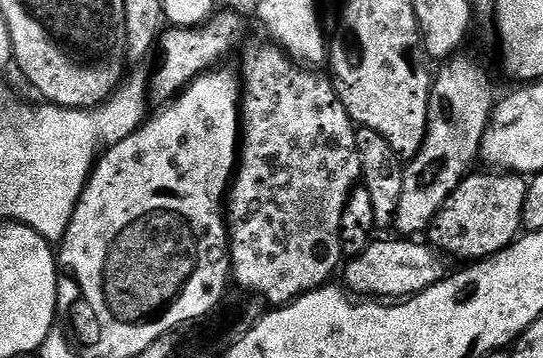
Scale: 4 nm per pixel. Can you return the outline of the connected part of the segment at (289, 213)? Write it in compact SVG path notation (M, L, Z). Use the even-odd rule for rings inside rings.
M268 44L255 46L246 55L241 69L239 68L240 76L243 78L243 92L239 106L239 160L235 176L227 190L227 224L229 227L229 264L235 285L237 281L239 288L246 289L249 293L258 293L262 297L260 298L262 302L270 301L270 306L280 307L288 305L289 302L303 296L304 293L322 288L326 284L324 281L336 271L337 264L339 264L339 269L343 261L339 239L339 219L343 219L343 207L353 194L355 186L362 180L362 175L357 150L357 129L353 120L347 115L332 80L324 72L321 74L321 71L314 71L294 61L280 45Z

